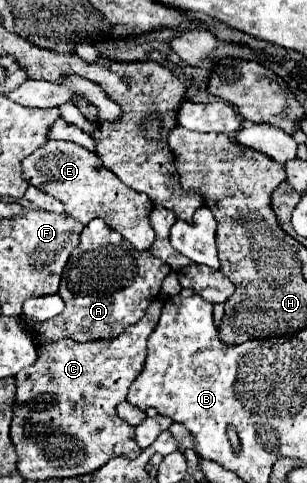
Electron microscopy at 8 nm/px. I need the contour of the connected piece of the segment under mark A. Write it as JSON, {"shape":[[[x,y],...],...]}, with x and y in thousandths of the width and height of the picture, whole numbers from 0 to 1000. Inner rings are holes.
{"shape":[[[306,453],[261,482],[261,503],[235,520],[235,528],[208,553],[208,627],[215,627],[208,648],[150,669],[130,669],[124,677],[104,677],[104,669],[91,669],[91,665],[85,665],[85,673],[104,681],[111,698],[150,702],[150,706],[189,706],[202,698],[228,698],[254,710],[280,710],[280,706],[378,698],[417,673],[436,673],[469,656],[482,631],[515,615],[528,578],[547,565],[554,565],[547,545],[502,532],[489,520],[436,520],[436,511],[397,487],[384,487],[371,474],[358,474],[332,453]]]}

